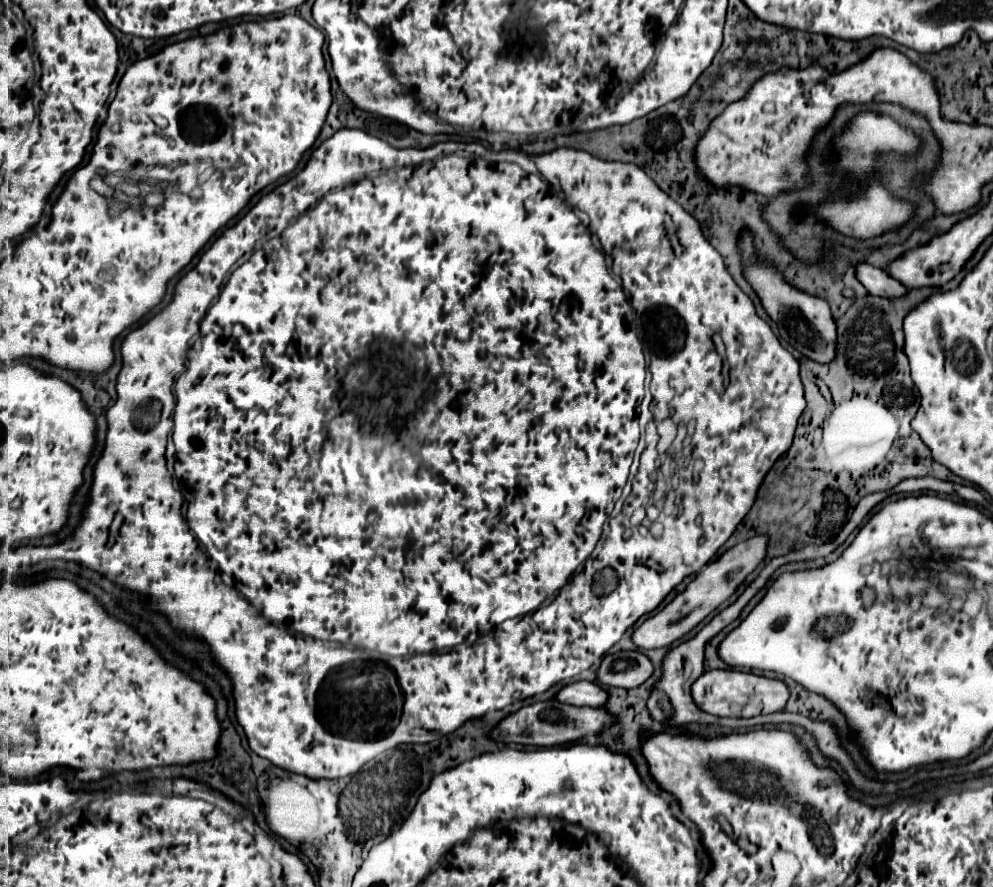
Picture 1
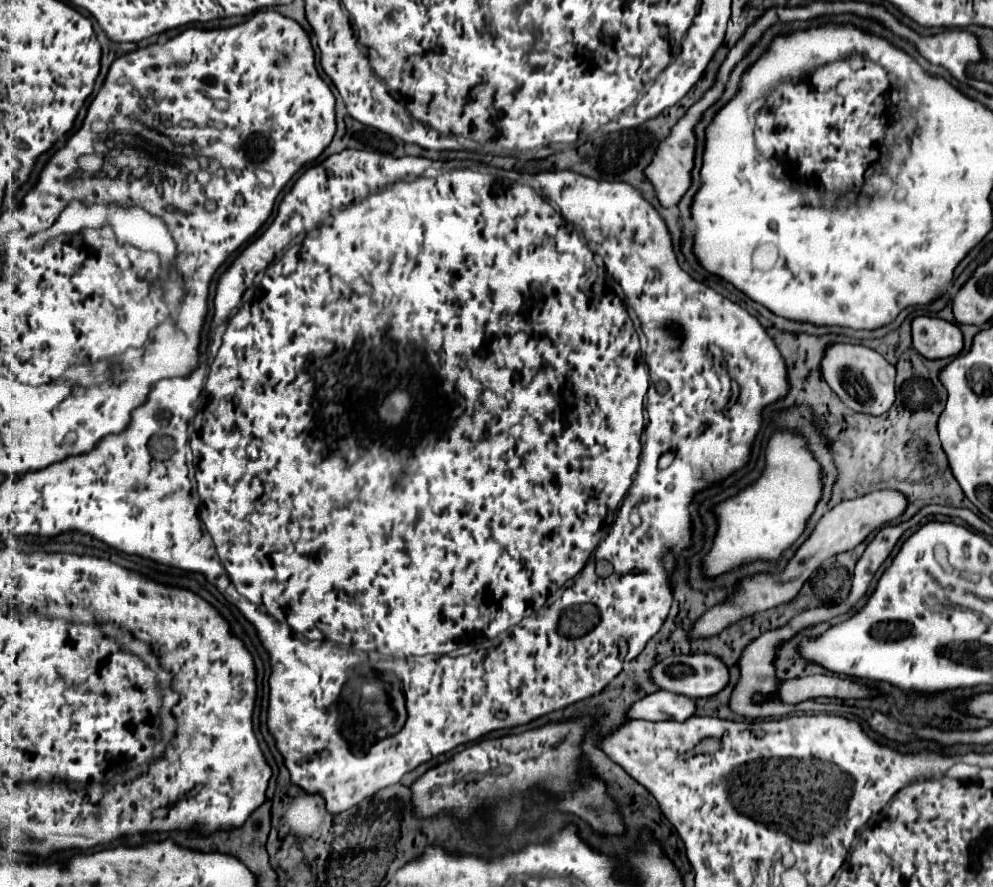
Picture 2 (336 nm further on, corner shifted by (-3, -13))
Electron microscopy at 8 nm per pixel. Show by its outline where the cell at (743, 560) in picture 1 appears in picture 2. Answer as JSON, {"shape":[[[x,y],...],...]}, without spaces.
{"shape":[[[877,490],[877,492],[869,492],[861,498],[855,500],[847,500],[837,504],[835,508],[831,508],[817,524],[817,528],[813,530],[813,534],[809,536],[809,540],[797,550],[797,554],[793,556],[793,560],[787,564],[785,572],[771,576],[771,574],[759,574],[755,578],[747,578],[743,580],[743,584],[739,586],[739,590],[733,594],[733,598],[729,598],[727,604],[723,606],[715,606],[711,610],[707,610],[693,626],[691,630],[691,638],[707,638],[707,636],[715,636],[719,634],[723,628],[731,626],[733,622],[741,620],[743,616],[749,614],[757,614],[769,608],[775,608],[779,604],[791,602],[801,586],[805,584],[805,580],[831,556],[837,556],[841,552],[853,550],[855,546],[859,546],[873,530],[879,530],[881,526],[885,526],[887,522],[899,518],[905,508],[907,508],[909,500],[907,496],[903,496],[903,492],[895,492],[895,490]]]}

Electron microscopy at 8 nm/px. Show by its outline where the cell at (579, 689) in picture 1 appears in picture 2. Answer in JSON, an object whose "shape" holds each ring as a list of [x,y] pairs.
{"shape":[[[659,690],[655,694],[645,696],[643,700],[635,702],[629,710],[631,718],[641,720],[689,720],[695,716],[695,700],[683,694],[673,694],[667,690]]]}

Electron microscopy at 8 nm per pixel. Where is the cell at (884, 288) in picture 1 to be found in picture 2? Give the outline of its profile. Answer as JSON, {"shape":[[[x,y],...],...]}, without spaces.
{"shape":[[[917,316],[913,320],[913,348],[929,360],[951,358],[963,350],[963,334],[957,324],[947,320]]]}

